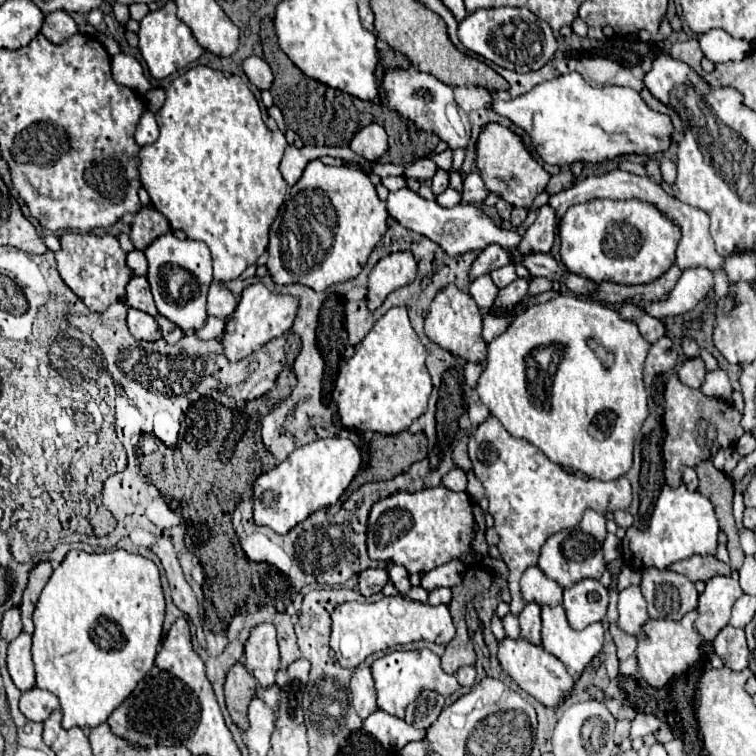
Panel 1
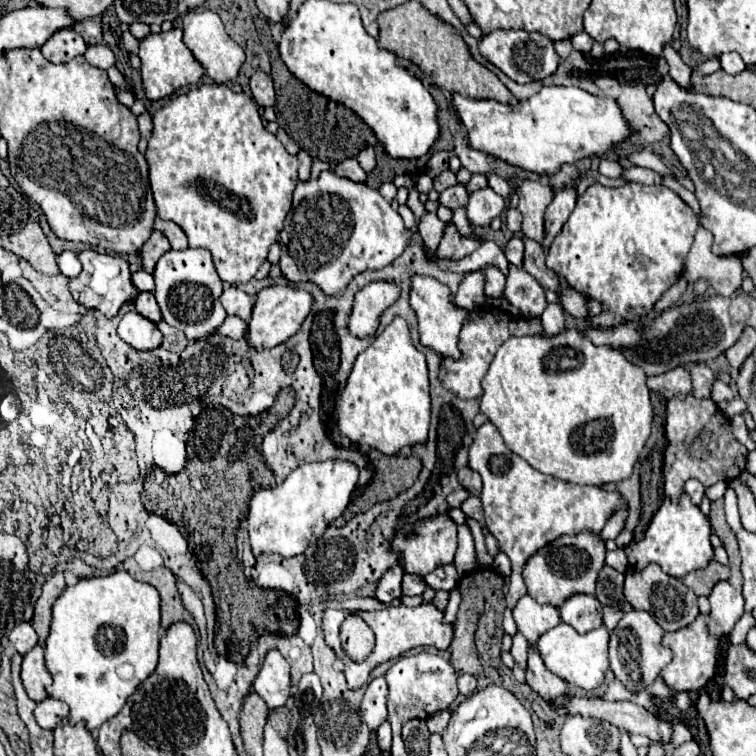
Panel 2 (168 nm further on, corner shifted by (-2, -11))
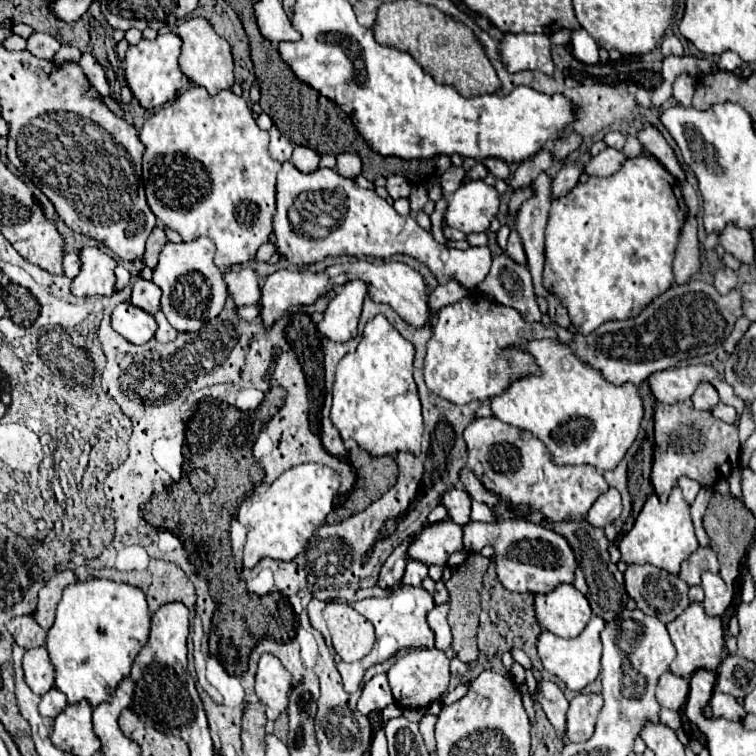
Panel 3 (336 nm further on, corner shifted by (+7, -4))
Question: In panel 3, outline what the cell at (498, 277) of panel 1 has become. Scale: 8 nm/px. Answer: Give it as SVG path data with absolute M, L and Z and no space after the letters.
M283 163L283 169L277 177L277 213L273 217L273 233L275 233L275 249L281 257L285 257L291 265L305 267L317 261L323 261L325 257L379 257L385 259L385 255L405 253L421 263L425 263L437 277L439 283L447 283L449 279L457 279L467 289L475 289L489 273L491 269L491 251L489 247L469 247L465 251L461 249L449 249L441 243L437 243L431 233L427 233L423 227L417 225L413 217L401 217L385 199L381 199L375 191L359 187L353 179L339 177L333 169L317 169L313 173L301 173L291 163Z

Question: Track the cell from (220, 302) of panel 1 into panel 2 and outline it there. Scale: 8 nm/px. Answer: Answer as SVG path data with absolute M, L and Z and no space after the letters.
M226 286L220 300L228 314L236 314L246 322L250 320L252 308L254 308L254 298L250 298L244 290L240 290L238 286Z

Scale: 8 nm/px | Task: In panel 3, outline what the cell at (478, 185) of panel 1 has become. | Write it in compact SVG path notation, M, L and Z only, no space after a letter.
M481 179L461 185L451 197L445 219L451 227L473 233L487 231L491 219L499 211L499 195L495 187L485 185Z

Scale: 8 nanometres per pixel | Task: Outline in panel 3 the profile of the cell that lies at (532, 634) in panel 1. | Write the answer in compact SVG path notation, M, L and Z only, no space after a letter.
M543 679L543 681L537 683L535 701L543 707L547 719L555 727L557 735L563 737L563 733L565 733L565 713L567 713L567 707L569 707L569 701L565 699L563 691L553 681Z

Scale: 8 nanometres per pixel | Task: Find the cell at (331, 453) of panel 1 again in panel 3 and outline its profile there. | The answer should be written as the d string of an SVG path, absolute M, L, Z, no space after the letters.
M301 463L287 469L261 493L253 493L243 499L237 509L237 519L247 529L243 565L253 567L259 559L271 557L279 561L291 561L313 537L315 529L325 523L327 513L333 509L333 499L337 495L341 477L327 465Z

